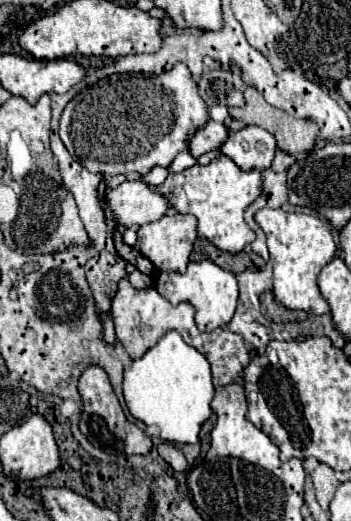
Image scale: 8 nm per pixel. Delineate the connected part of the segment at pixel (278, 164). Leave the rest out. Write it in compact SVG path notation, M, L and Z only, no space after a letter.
M277 152L275 158L273 158L273 164L271 164L271 170L273 170L273 172L283 172L283 170L287 170L293 162L295 162L293 156L289 156L289 154L285 154L285 152Z

